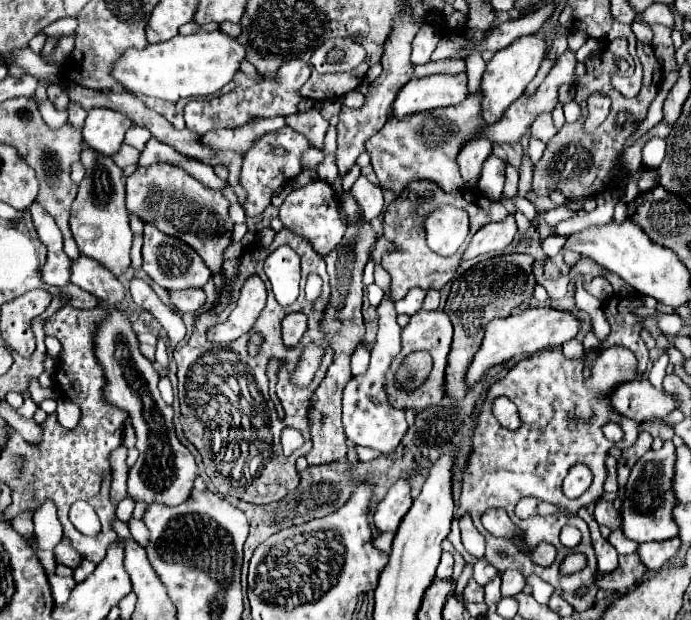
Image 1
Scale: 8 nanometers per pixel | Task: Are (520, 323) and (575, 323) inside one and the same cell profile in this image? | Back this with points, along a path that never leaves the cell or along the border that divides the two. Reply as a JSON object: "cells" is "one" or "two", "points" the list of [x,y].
{"cells":"one","points":[[545,332]]}

